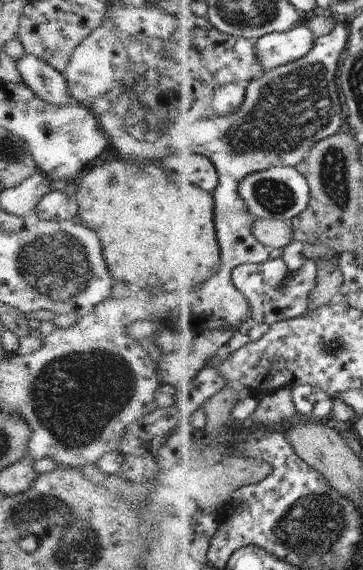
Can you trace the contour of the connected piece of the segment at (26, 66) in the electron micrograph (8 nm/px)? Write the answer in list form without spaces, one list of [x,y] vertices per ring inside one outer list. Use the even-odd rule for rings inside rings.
[[[25,52],[16,59],[16,67],[26,83],[36,96],[54,104],[68,106],[74,103],[68,94],[68,84],[61,72],[54,70],[50,64]]]

